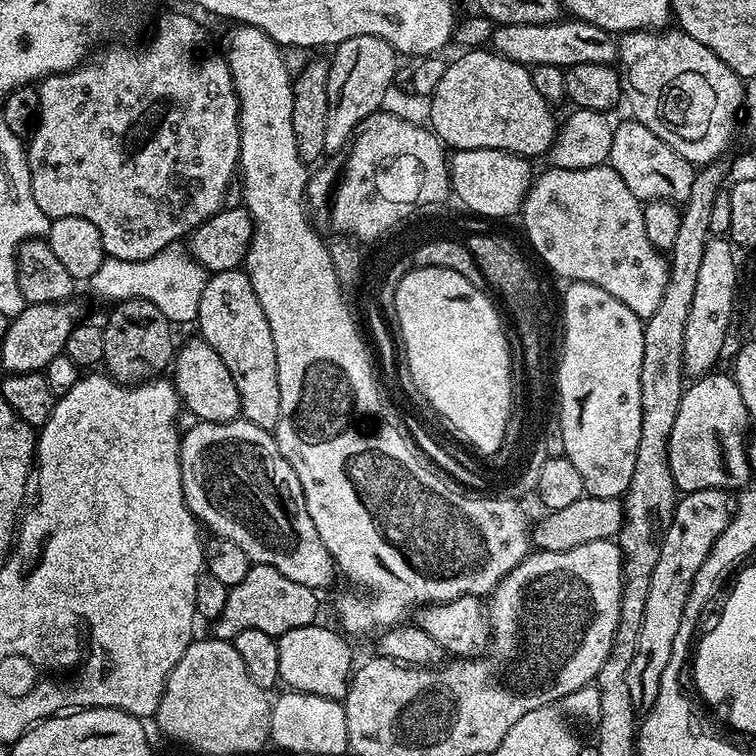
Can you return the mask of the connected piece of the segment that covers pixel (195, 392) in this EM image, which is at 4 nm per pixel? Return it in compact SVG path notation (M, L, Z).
M202 338L188 340L179 345L174 356L174 383L180 396L180 403L196 415L200 422L230 422L240 416L240 399L238 386L234 386L234 378L230 378L230 370L226 370L226 362L218 358L218 350L210 346Z

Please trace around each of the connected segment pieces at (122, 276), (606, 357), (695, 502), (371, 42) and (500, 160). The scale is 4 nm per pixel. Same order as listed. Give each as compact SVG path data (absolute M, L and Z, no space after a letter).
M184 246L163 248L145 260L126 262L106 258L102 266L98 266L98 274L94 274L90 287L104 300L119 302L122 300L149 300L162 310L162 314L174 326L193 323L198 314L198 302L202 302L202 290L206 290L209 273L205 272L191 251Z
M572 282L562 296L562 347L559 358L564 361L557 388L561 408L563 455L574 462L582 474L582 486L589 496L620 498L634 478L634 462L638 462L638 442L642 442L642 350L644 320L626 302L618 302L614 294L606 294L602 286L590 282Z
M722 488L686 492L676 501L672 521L664 532L654 574L650 574L650 590L646 593L642 631L638 633L638 646L626 674L630 702L634 702L637 710L652 708L658 698L658 686L666 676L666 666L674 650L674 638L678 638L678 630L686 614L686 602L690 598L694 578L698 570L702 570L702 562L706 562L714 542L718 542L718 538L732 520L733 511L733 493Z
M377 36L350 38L346 42L335 45L332 54L328 68L328 113L326 114L326 146L324 147L325 153L328 154L338 151L340 147L343 149L355 137L364 120L373 116L375 112L381 111L383 104L380 103L388 96L388 87L396 76L396 60L398 61L398 53L392 49L390 42Z
M479 148L478 150L456 150L452 154L456 164L452 164L452 172L456 172L456 189L460 191L460 200L466 202L469 213L477 212L480 216L512 216L524 207L524 199L528 197L528 190L532 187L534 171L525 157L516 152L503 152Z

